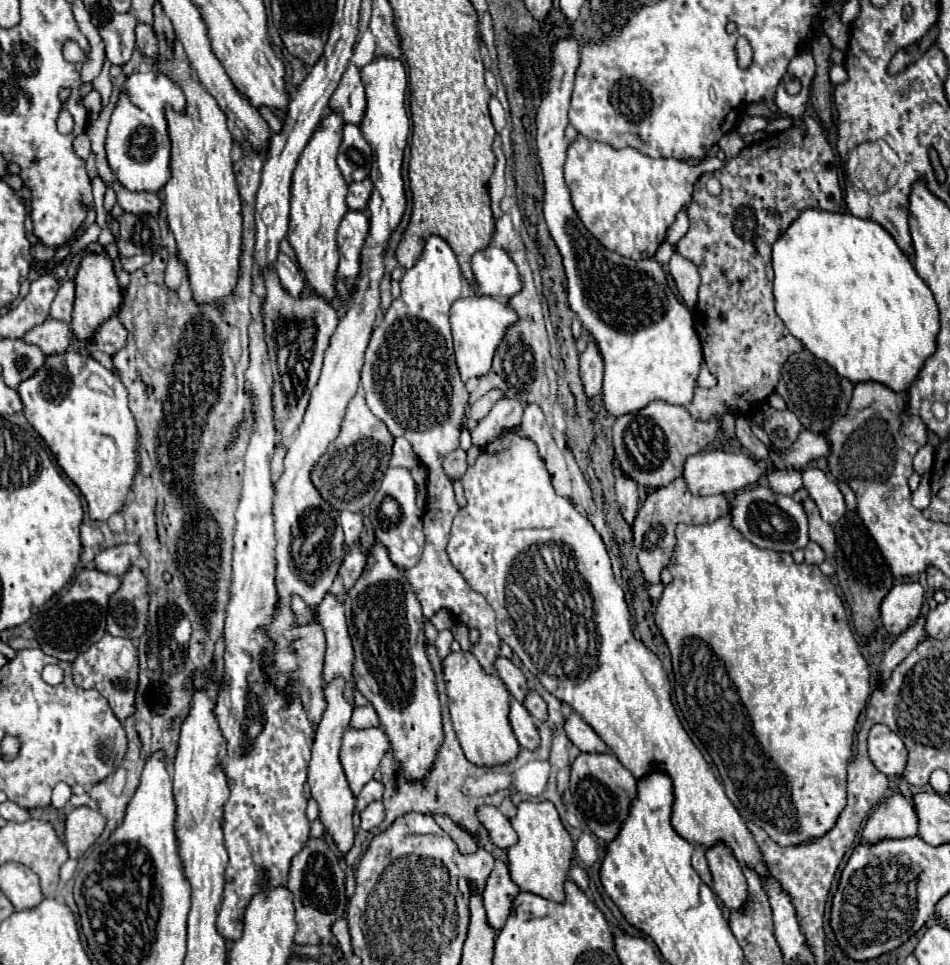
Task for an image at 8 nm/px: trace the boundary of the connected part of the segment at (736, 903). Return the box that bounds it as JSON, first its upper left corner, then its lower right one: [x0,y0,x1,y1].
[707,845,747,911]

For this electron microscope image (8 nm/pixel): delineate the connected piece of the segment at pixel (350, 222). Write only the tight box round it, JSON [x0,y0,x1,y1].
[337,211,369,279]

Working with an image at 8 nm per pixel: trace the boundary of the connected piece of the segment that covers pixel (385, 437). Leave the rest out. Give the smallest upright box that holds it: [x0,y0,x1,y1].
[311,393,393,511]

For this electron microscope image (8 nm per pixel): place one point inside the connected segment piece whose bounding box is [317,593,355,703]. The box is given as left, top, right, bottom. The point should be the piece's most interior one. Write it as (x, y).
(339, 657)

